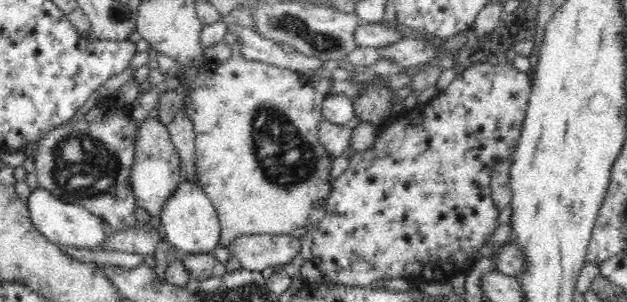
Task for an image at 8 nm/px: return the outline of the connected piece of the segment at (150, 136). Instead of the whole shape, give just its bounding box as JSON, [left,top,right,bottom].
[129,117,181,217]

